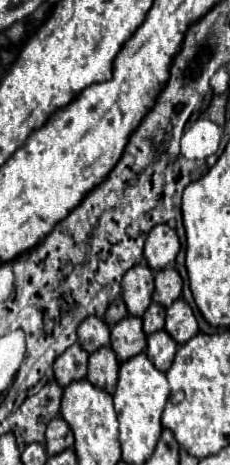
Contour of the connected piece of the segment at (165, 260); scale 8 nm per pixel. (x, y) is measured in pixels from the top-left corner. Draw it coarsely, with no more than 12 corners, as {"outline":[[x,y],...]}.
{"outline":[[169,225],[151,229],[145,259],[151,269],[171,265],[181,249]]}

